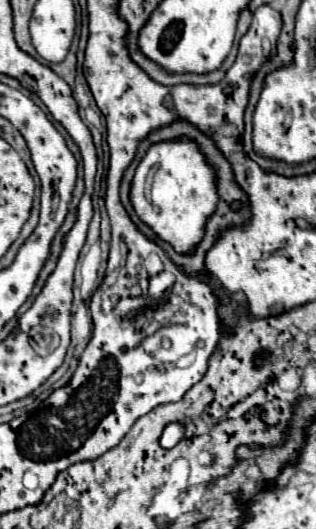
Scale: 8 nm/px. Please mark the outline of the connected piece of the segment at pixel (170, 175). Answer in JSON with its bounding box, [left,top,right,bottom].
[130,140,218,252]

